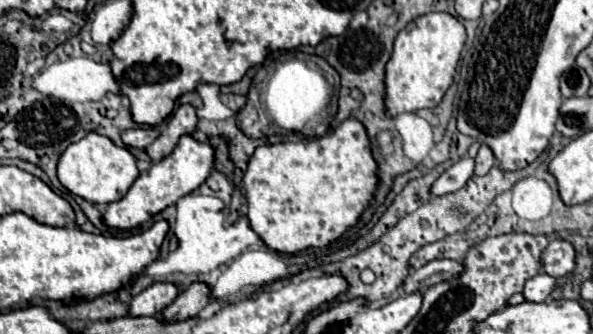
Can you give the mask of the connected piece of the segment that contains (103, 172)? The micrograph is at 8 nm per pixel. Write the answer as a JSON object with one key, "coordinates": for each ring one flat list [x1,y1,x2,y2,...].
{"coordinates":[[90,132,80,142,68,146,58,162,58,180,62,186,94,204,110,204,120,200,130,190,138,174,136,158,130,154,130,150,116,146,110,138,96,132]]}

